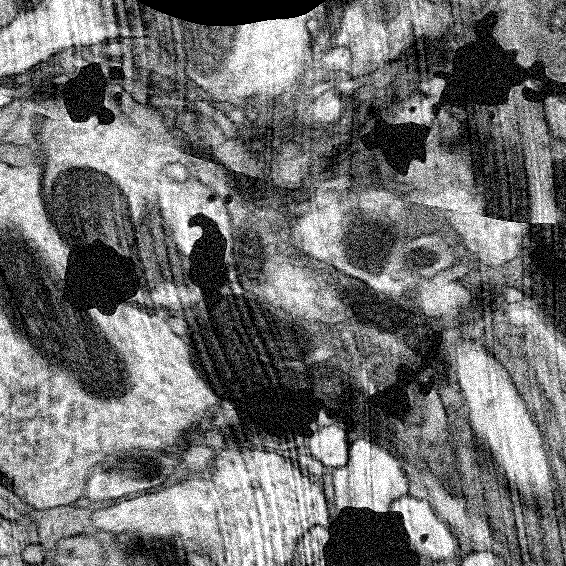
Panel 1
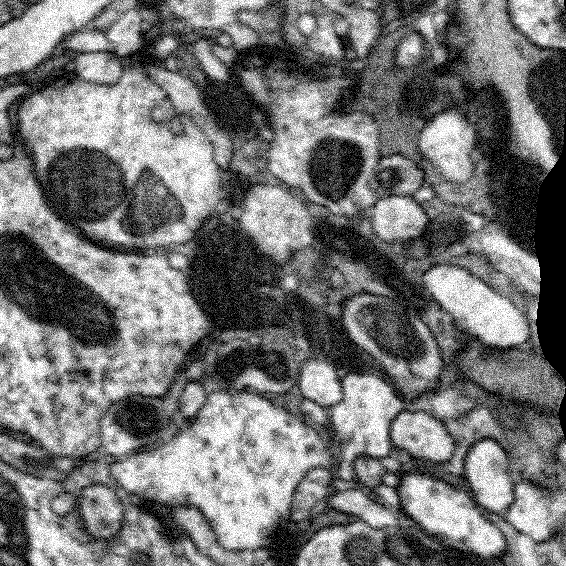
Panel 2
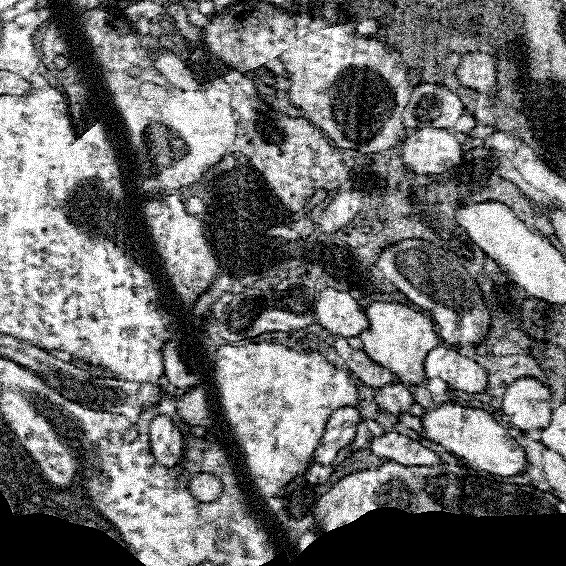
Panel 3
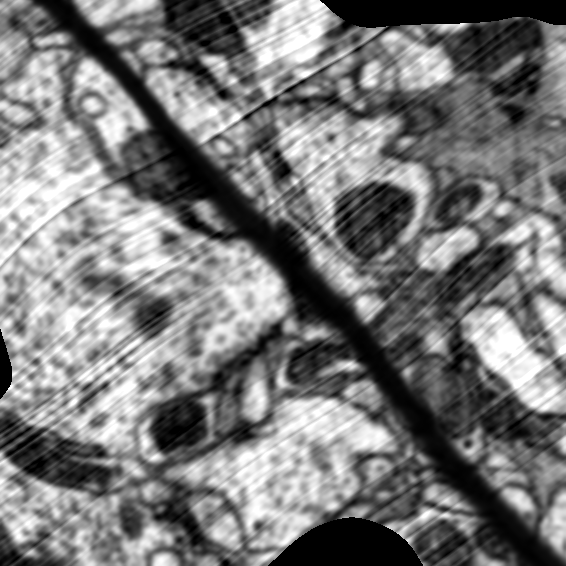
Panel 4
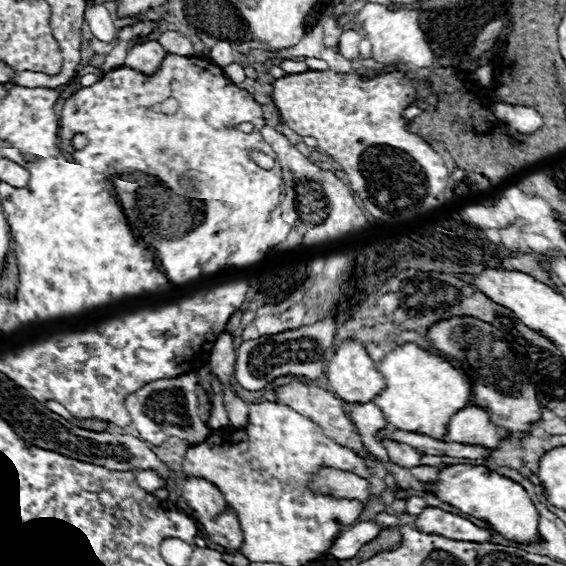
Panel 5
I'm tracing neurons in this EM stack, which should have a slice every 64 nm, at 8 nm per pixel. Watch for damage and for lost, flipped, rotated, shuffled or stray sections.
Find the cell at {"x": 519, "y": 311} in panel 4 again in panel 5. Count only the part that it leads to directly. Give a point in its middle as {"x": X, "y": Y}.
{"x": 524, "y": 263}

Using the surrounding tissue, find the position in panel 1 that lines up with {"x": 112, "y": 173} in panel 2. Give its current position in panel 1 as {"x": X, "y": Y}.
{"x": 118, "y": 203}

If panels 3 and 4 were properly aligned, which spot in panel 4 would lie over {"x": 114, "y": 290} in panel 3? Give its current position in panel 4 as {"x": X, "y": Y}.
{"x": 97, "y": 368}

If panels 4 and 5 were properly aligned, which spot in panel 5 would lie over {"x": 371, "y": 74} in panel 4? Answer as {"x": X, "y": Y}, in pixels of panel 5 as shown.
{"x": 354, "y": 49}

